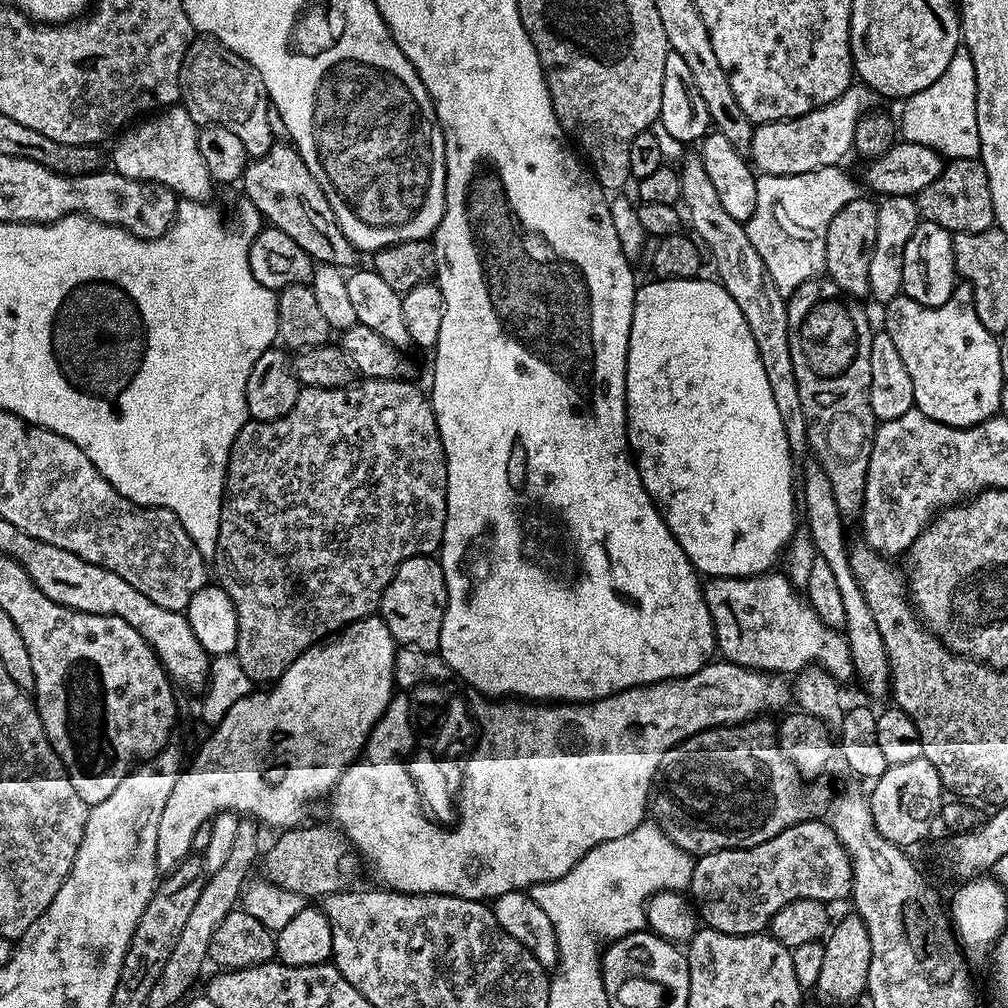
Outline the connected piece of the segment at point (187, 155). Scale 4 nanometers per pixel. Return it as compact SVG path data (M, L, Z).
M180 104L172 105L153 116L156 117L141 121L140 126L129 127L114 142L117 143L112 152L113 171L123 177L165 185L185 199L207 199L211 188L214 188L214 181L199 153L197 121L190 118L189 112Z

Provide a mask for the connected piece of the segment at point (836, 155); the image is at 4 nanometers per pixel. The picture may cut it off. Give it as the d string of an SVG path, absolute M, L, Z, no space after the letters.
M853 83L834 102L821 108L810 110L804 116L795 116L792 120L771 120L768 124L756 124L752 129L752 147L750 160L757 173L765 176L785 176L786 174L806 174L819 168L830 168L841 163L847 152L853 151L854 130L861 116L877 103L878 97L867 84Z

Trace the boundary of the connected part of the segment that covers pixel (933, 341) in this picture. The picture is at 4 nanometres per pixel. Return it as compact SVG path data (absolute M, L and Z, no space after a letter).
M966 282L957 283L952 296L942 306L927 308L914 302L909 296L898 295L883 309L883 331L894 338L894 346L902 363L910 373L910 382L914 382L914 406L926 418L934 418L934 422L942 422L955 428L973 428L975 424L986 422L1000 412L1002 390L1006 386L1006 378L1002 374L1002 358L1000 357L999 339L978 318L978 310L974 310L972 288Z

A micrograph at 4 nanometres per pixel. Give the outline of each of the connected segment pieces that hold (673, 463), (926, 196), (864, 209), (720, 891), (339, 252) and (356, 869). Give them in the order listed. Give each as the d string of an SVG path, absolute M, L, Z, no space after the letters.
M652 278L649 284L641 283L636 290L634 310L630 322L630 342L628 343L628 361L626 362L626 418L628 419L628 447L636 469L642 478L642 486L660 511L661 518L672 532L672 537L682 546L690 558L697 573L708 578L717 576L759 576L767 573L772 563L781 559L792 539L798 520L798 496L792 493L792 463L794 457L786 430L782 426L782 414L778 414L778 405L774 402L774 393L770 391L770 378L766 378L766 369L758 354L754 334L738 310L738 302L730 298L723 284L715 279L693 278L691 280L662 280Z
M948 160L942 174L914 197L921 217L953 234L985 232L994 224L994 206L990 202L990 182L986 170L975 160Z
M857 198L842 206L826 230L826 276L850 297L868 296L870 286L870 254L878 234L878 204L874 199Z
M819 818L802 820L800 823L790 826L786 830L782 830L782 834L778 834L758 846L750 846L749 848L723 848L717 852L707 852L707 854L699 857L692 865L690 896L694 901L695 911L698 913L699 919L703 921L707 927L718 930L722 934L734 934L735 936L754 936L760 934L771 925L774 914L778 914L778 910L782 910L782 906L786 906L791 900L819 900L821 902L829 902L828 900L840 900L843 896L845 899L851 891L852 860L848 856L848 849L844 848L840 839L834 834L832 827L823 819L819 820Z
M273 143L264 156L255 157L244 172L243 184L247 203L255 206L271 227L290 234L313 261L332 264L341 270L355 265L352 263L358 257L358 249L342 234L342 226L338 226L330 202L326 202L326 194L322 194L322 186L318 186L314 174L310 174L306 162L291 143Z
M327 823L314 824L310 828L297 826L279 833L272 844L272 849L262 856L263 875L271 884L277 884L288 891L302 894L305 898L323 898L332 892L343 892L351 889L352 884L362 872L362 861L348 843L348 837L335 826Z

